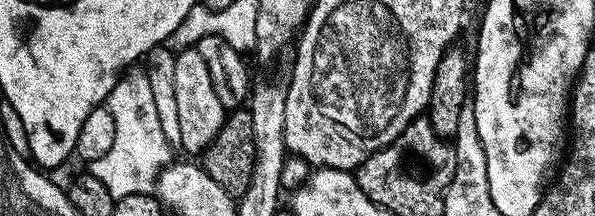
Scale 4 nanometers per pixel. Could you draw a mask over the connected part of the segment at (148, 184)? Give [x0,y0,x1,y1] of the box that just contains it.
[89,66,173,200]

